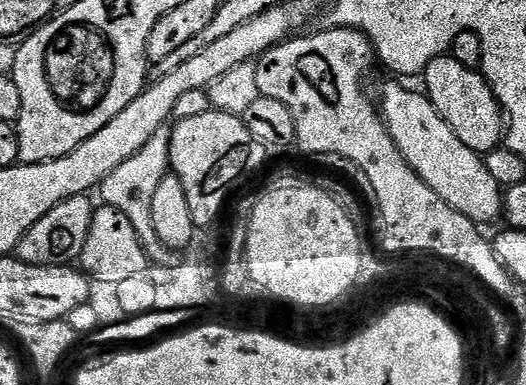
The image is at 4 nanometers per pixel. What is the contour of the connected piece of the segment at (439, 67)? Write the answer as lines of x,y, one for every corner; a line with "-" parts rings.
443,56
432,60
424,72
426,87
424,93
440,112
444,124
460,136
460,144
472,148
480,155
491,154
504,142
504,115
497,96
492,92
489,82
478,70
464,68
453,56

